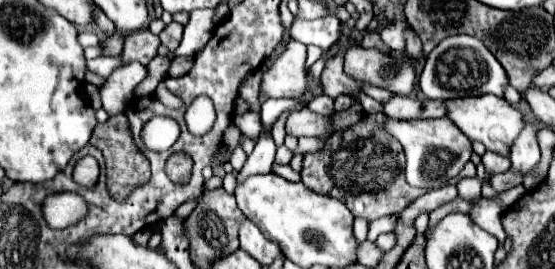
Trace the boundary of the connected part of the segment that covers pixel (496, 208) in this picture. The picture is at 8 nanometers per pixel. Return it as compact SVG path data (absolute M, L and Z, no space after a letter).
M514 186L508 192L502 192L498 198L480 198L476 200L476 204L470 210L470 218L493 236L495 236L500 244L503 244L507 238L502 227L500 216L502 216L502 208L504 206L512 206L520 196L524 194L524 186Z

